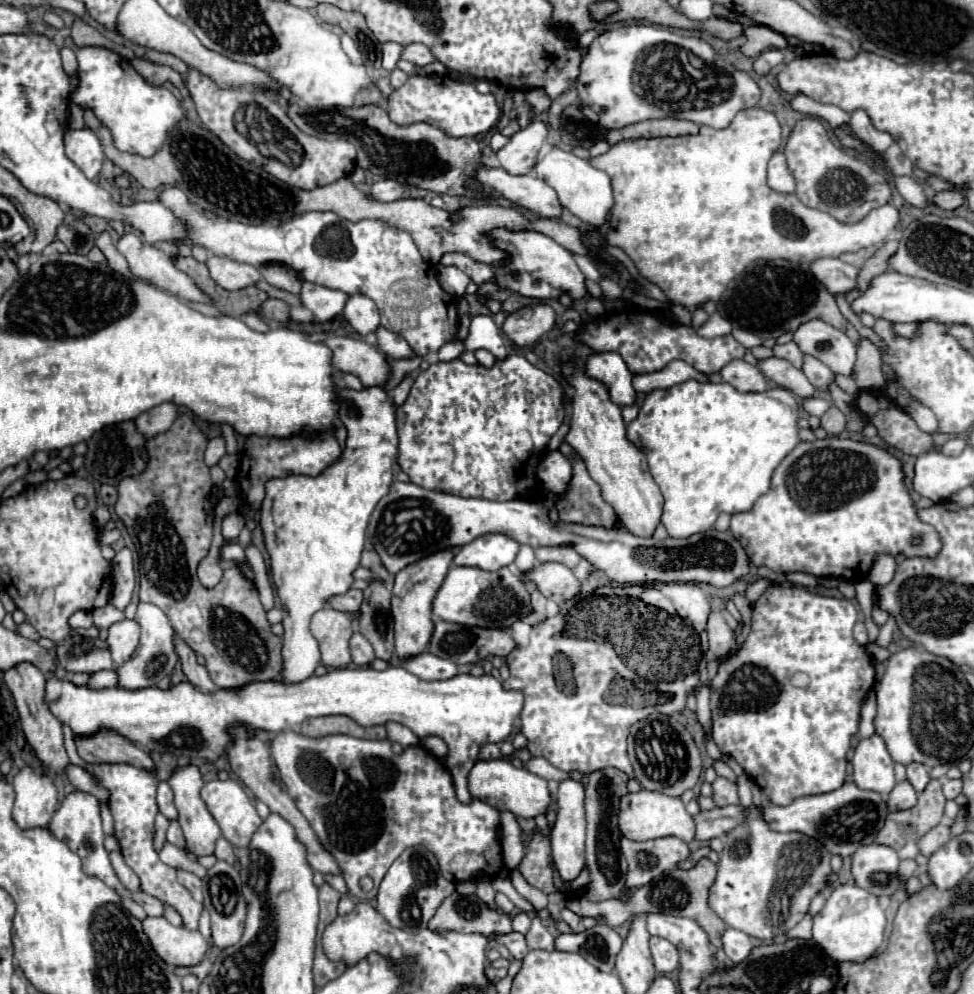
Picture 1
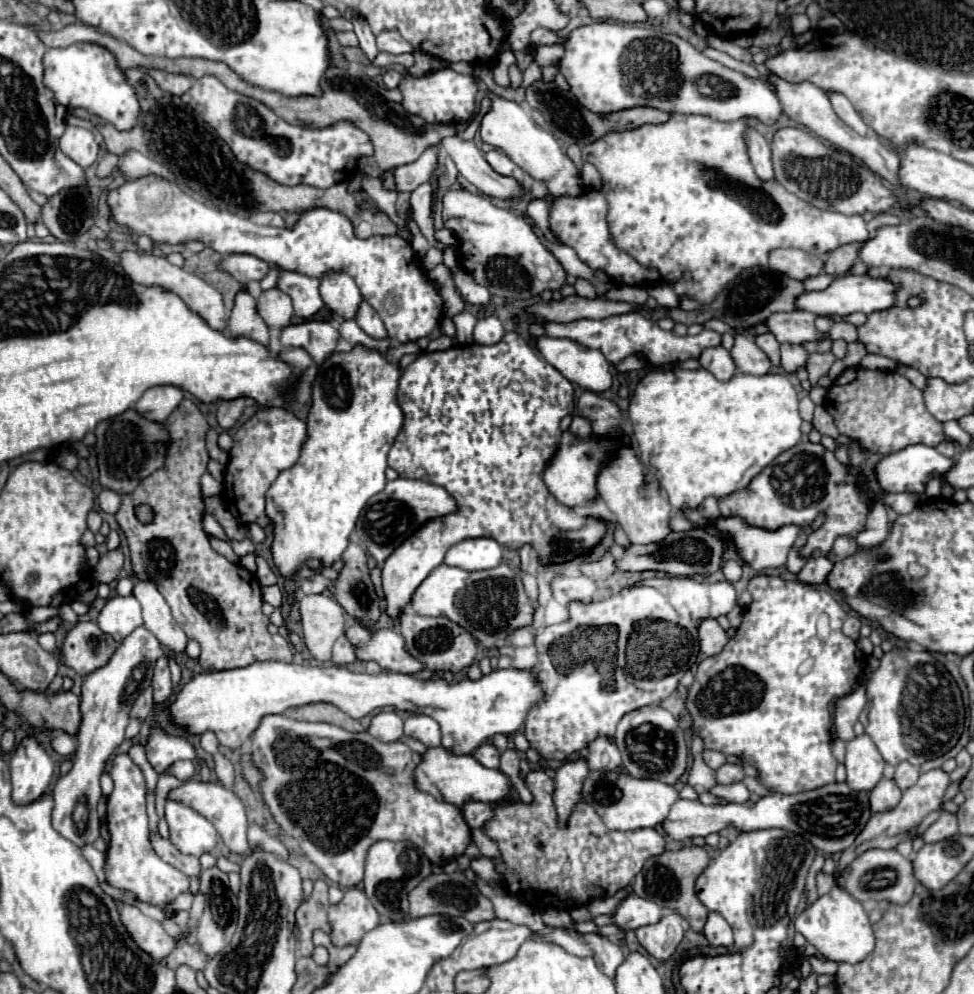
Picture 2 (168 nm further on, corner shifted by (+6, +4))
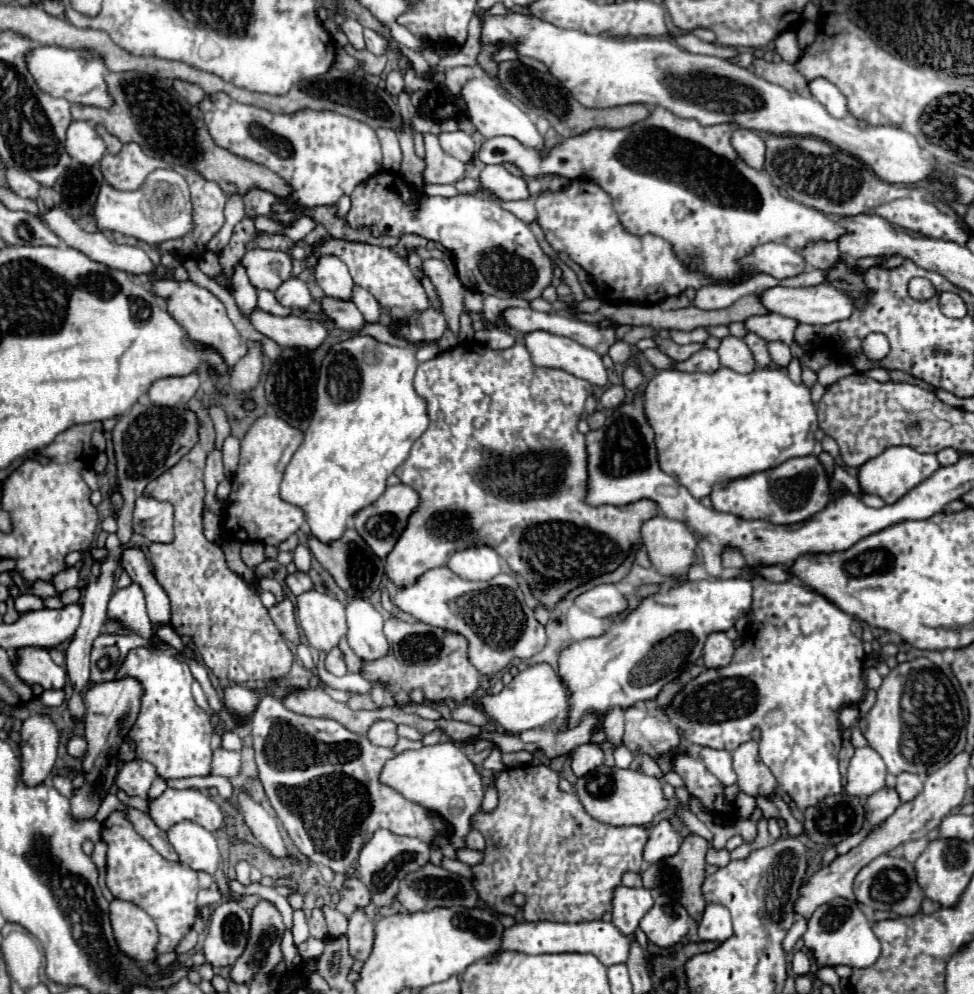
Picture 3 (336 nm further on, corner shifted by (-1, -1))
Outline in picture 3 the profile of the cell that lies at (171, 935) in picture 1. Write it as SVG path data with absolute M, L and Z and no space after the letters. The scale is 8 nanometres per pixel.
M112 900L110 916L114 936L124 954L142 964L154 962L158 958L158 928L142 908L126 900Z

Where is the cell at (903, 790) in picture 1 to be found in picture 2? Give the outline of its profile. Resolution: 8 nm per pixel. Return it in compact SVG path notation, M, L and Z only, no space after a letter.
M881 779L869 793L869 803L873 813L893 809L899 803L899 799L901 799L901 789L893 783L893 779Z

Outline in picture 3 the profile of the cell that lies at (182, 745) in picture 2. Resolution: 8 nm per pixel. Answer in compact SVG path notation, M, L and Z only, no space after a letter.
M160 642L160 650L152 652L148 648L136 648L132 650L124 664L118 670L118 678L120 676L134 676L142 682L144 686L144 696L142 696L142 710L138 714L136 724L132 726L132 730L128 732L128 738L136 744L136 756L150 764L154 764L156 772L160 778L170 780L170 778L188 778L188 776L206 776L210 774L210 758L212 758L212 750L210 750L210 738L212 738L212 726L210 726L210 718L208 714L194 702L192 696L192 674L188 670L188 666L176 658L176 652L172 646Z

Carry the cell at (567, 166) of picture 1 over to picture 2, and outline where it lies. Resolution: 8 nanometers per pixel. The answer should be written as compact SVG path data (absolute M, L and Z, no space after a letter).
M487 87L483 89L483 93L491 101L491 109L481 119L481 129L479 129L481 139L485 143L501 149L511 161L515 161L531 177L543 181L553 197L557 197L557 195L579 195L583 189L583 181L579 179L579 171L573 165L573 161L561 151L557 139L549 131L535 125L529 111L525 107L521 107L519 103L509 101L501 95L495 95Z

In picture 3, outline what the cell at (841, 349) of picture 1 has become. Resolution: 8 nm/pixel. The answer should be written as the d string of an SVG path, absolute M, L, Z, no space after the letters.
M768 314L768 316L750 316L746 322L746 328L764 340L772 342L784 342L784 344L794 344L794 330L798 326L798 320L780 316L780 314Z

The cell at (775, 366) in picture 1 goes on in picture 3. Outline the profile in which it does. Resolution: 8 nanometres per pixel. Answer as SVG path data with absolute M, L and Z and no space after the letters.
M736 336L724 338L718 348L718 354L720 354L720 364L734 372L748 374L758 368L756 360L752 356L752 350L748 348L748 344L744 344L742 338L736 338Z

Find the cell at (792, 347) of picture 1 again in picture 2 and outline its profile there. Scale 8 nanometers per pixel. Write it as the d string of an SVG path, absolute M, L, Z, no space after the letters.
M763 333L763 335L755 337L755 343L769 357L769 361L773 365L773 371L781 371L779 369L779 343L777 343L777 339L769 333Z

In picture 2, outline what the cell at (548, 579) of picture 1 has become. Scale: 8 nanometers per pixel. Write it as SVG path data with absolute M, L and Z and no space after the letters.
M579 575L579 577L557 577L551 583L553 597L561 605L569 605L571 601L581 601L581 603L591 603L597 593L597 585L593 579Z

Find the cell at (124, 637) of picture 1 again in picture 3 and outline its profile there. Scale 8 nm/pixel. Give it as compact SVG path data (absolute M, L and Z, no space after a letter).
M130 584L128 588L116 590L108 604L108 618L124 624L126 630L142 636L152 638L152 622L146 614L146 600L144 592L138 584Z

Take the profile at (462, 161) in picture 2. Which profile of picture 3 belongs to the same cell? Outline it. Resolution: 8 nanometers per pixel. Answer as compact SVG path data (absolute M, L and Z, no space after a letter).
M442 132L440 136L440 146L444 148L444 152L448 152L450 156L458 158L464 164L470 164L476 160L476 144L472 140L472 136L468 136L466 132Z

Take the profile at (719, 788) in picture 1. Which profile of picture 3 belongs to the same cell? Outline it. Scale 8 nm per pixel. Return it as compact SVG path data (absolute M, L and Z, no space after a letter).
M756 738L742 744L734 754L734 772L738 776L738 788L750 796L768 796L774 792L776 780L758 756Z

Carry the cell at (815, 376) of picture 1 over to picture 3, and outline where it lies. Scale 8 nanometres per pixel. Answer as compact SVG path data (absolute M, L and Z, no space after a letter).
M768 342L768 350L772 356L772 362L776 362L780 368L786 368L792 362L790 346L786 346L784 342Z

